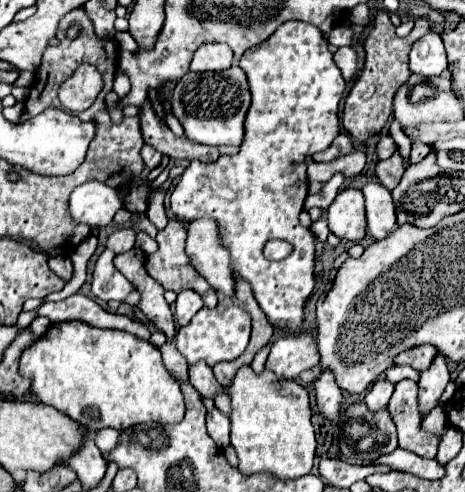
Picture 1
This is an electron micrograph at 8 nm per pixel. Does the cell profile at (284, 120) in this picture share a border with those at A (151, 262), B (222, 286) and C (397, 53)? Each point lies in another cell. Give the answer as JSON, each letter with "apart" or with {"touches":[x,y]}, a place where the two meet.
{"A":{"touches":[180,220]},"B":{"touches":[219,239]},"C":{"touches":[341,121]}}

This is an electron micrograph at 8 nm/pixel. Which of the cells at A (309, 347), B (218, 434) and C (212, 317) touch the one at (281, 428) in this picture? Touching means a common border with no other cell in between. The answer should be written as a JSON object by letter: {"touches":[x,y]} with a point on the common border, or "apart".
{"A":{"touches":[277,376]},"B":{"touches":[230,429]},"C":{"touches":[203,361]}}

